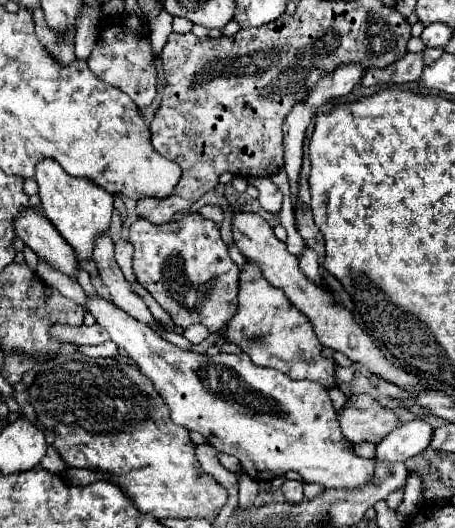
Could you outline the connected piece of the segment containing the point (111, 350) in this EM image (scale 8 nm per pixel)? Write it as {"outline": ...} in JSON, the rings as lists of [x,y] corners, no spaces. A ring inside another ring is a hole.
{"outline":[[[107,340],[99,345],[79,345],[77,351],[93,358],[113,358],[118,354],[118,346],[112,340]]]}

